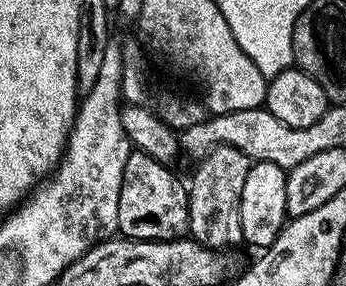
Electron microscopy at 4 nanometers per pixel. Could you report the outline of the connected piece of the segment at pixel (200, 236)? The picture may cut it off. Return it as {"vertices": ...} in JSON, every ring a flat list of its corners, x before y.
{"vertices":[[220,144,214,145,213,151,207,155,206,158,200,159,196,163,197,171,193,174,193,186,192,182,191,185,188,187,189,191,189,234,191,235,193,241,198,242,199,244,203,244,207,248,211,248,212,250,223,250,228,251,230,248,229,246,241,246,244,243,245,238,243,236,243,229,242,229,242,217,240,216,240,200,242,199,243,195,243,184,247,181,247,174,248,170,251,165,251,160,246,154,243,153,239,148,235,148,234,146,223,146]]}

